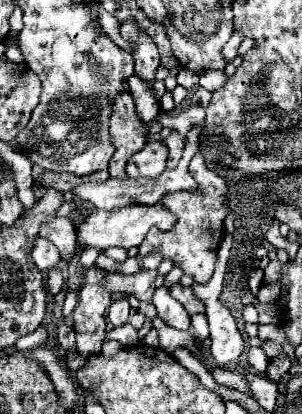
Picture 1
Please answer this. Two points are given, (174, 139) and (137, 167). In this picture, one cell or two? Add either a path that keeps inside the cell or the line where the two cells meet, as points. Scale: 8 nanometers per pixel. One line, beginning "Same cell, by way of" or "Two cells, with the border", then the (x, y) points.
Two cells, with the border (164, 141), (165, 144), (168, 146), (169, 151), (169, 155), (166, 161), (167, 169)

